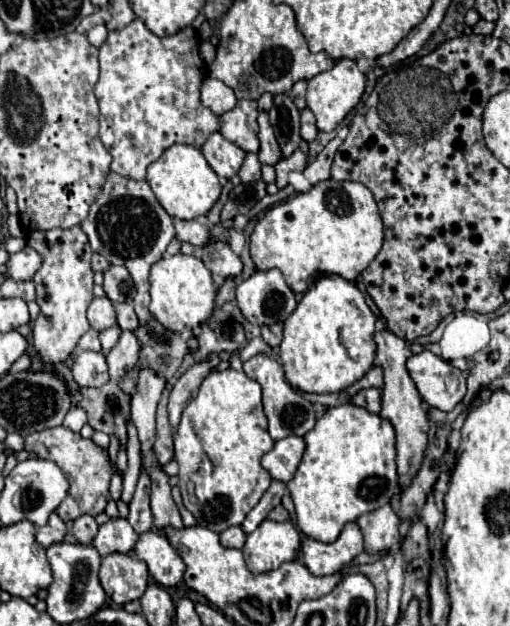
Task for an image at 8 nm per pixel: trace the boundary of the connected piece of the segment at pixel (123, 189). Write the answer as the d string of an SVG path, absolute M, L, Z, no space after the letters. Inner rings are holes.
M110 173L98 199L92 203L82 229L90 239L92 251L104 255L112 265L124 265L136 285L134 309L140 325L150 321L150 293L148 293L148 273L150 267L164 257L168 243L174 239L172 217L162 209L146 181L134 181L116 173Z

